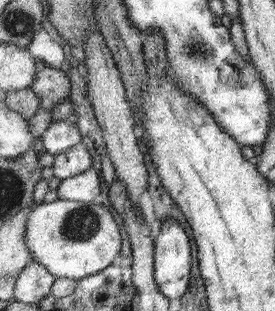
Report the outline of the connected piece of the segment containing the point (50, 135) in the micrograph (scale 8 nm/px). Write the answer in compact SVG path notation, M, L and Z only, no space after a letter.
M72 121L52 122L48 130L40 136L42 146L46 153L52 155L60 154L83 142L80 131Z

